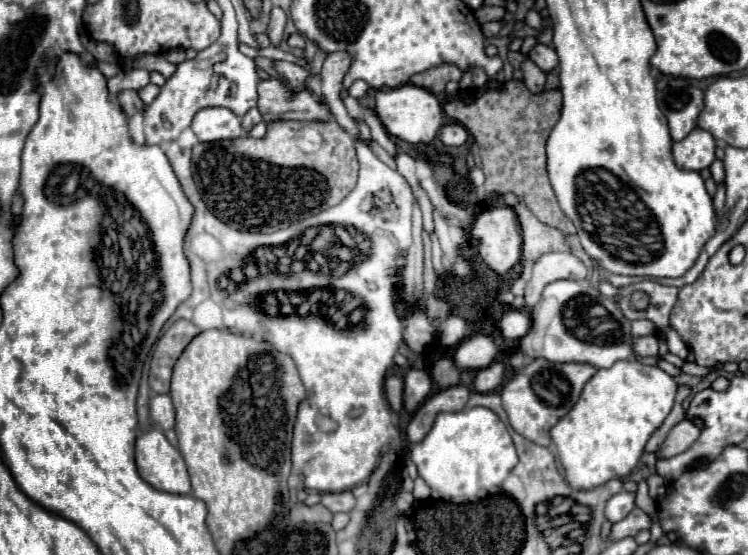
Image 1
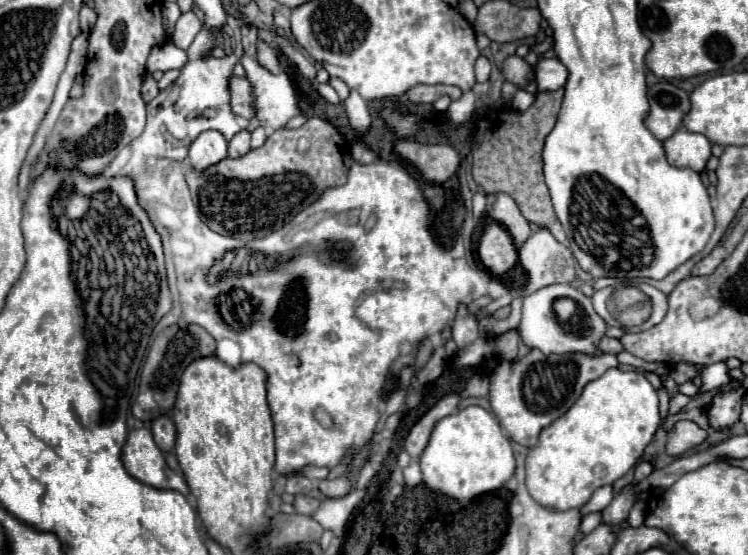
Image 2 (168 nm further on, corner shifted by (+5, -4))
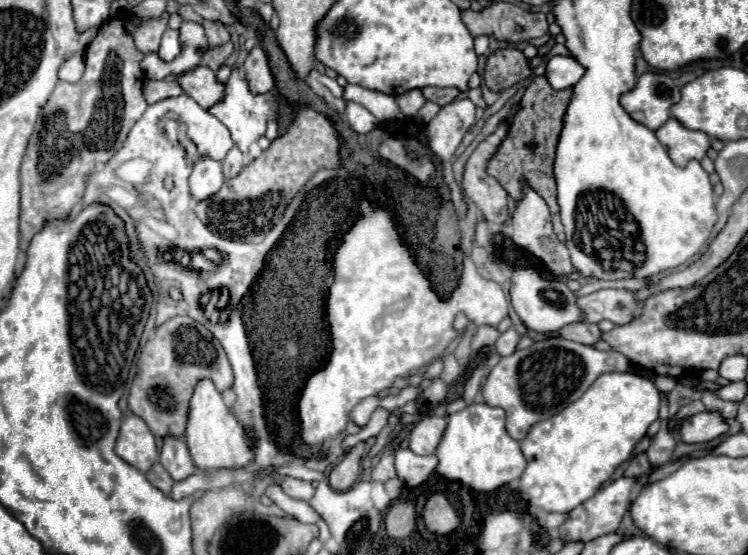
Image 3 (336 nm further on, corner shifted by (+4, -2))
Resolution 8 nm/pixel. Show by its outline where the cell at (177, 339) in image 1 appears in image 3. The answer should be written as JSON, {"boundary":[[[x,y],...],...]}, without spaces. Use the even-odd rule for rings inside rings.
{"boundary":[[[172,317],[156,329],[156,335],[140,351],[138,373],[130,387],[128,407],[146,421],[156,437],[184,437],[188,403],[200,379],[212,379],[220,393],[228,391],[234,383],[230,361],[218,339],[202,323],[190,317]]]}

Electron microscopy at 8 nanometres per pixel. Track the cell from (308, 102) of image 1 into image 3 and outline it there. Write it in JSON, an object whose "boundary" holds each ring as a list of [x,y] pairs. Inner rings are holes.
{"boundary":[[[198,67],[194,71],[180,73],[176,75],[176,83],[182,87],[186,95],[196,99],[196,103],[200,103],[200,107],[204,109],[220,101],[224,95],[224,83],[218,83],[216,73],[210,71],[208,67]]]}

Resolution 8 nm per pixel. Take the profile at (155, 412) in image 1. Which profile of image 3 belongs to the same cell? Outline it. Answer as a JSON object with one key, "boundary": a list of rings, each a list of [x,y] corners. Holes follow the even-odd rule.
{"boundary":[[[164,437],[164,447],[160,451],[160,465],[170,473],[174,481],[182,481],[198,471],[198,467],[190,459],[184,441],[176,437]]]}

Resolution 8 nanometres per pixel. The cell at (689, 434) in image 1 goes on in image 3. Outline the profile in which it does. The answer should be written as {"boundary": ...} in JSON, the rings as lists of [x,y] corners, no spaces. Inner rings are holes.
{"boundary":[[[702,411],[684,419],[680,433],[684,443],[708,443],[728,431],[726,419],[718,411]]]}

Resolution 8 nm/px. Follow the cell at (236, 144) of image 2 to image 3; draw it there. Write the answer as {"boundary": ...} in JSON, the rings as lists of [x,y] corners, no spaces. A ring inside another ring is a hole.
{"boundary":[[[232,147],[232,149],[228,151],[228,155],[226,155],[224,163],[222,163],[224,177],[226,177],[226,179],[232,179],[232,177],[236,177],[236,175],[238,175],[238,173],[244,169],[244,165],[246,165],[246,161],[244,161],[244,155],[240,153],[240,149],[238,149],[238,147]]]}

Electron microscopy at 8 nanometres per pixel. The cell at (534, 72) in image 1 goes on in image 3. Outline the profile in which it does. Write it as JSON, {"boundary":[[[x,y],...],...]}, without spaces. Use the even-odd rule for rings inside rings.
{"boundary":[[[498,49],[486,57],[484,83],[490,91],[502,91],[514,83],[530,77],[530,67],[522,51],[518,49]]]}

